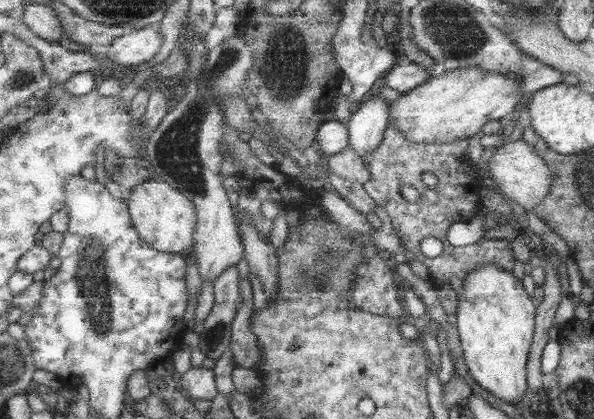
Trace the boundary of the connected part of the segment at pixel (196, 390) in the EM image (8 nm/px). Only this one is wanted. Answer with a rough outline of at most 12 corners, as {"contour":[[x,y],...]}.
{"contour":[[210,363],[182,374],[190,398],[214,400],[220,394]]}

